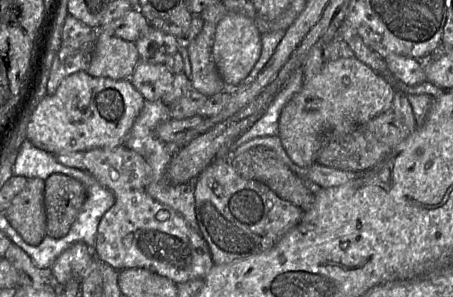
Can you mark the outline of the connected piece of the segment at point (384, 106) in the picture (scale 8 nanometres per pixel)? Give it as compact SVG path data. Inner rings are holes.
M341 56L328 63L317 75L304 78L303 85L280 113L278 137L288 157L297 166L308 168L316 163L316 156L326 132L351 132L361 124L384 113L392 105L396 89L383 76L360 62L354 56Z

